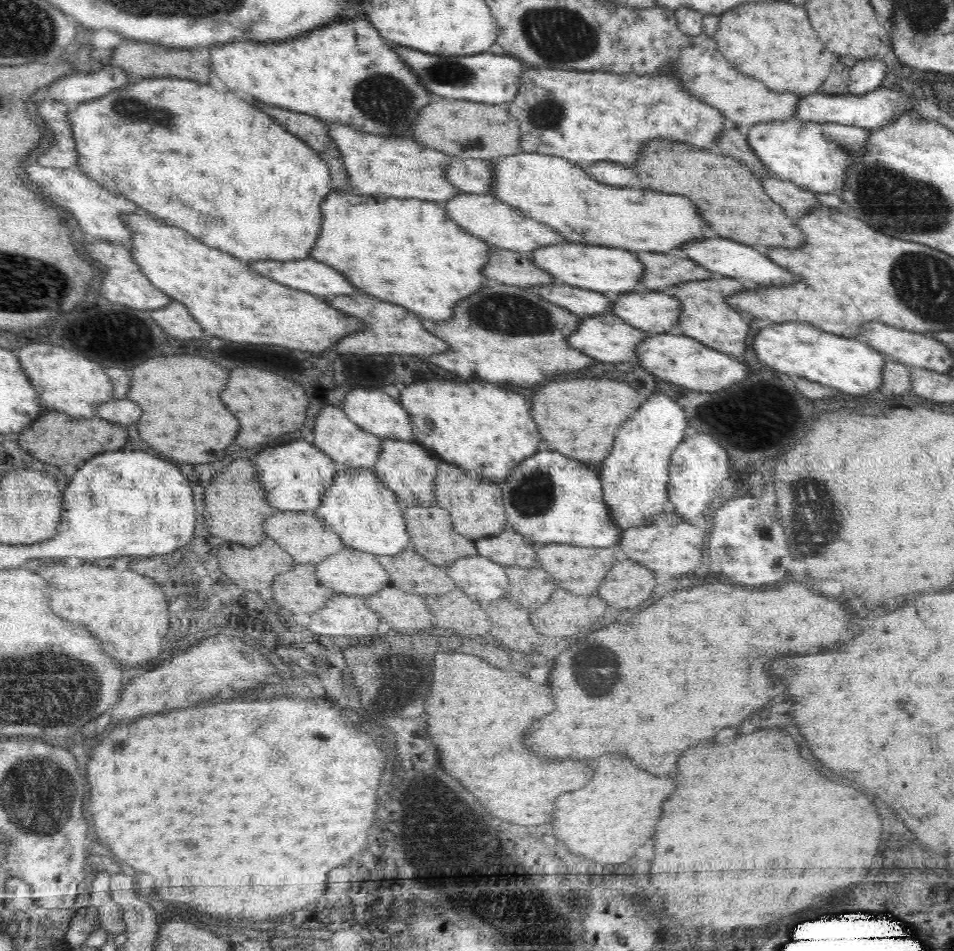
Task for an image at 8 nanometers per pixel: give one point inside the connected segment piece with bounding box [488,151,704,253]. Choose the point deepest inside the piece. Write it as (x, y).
(554, 191)

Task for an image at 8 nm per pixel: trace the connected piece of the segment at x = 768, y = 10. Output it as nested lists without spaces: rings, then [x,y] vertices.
[[[768,2],[768,4],[740,4],[720,16],[722,22],[714,36],[720,53],[724,58],[742,74],[760,80],[773,92],[790,92],[798,97],[806,97],[819,93],[828,78],[830,70],[835,63],[835,53],[828,52],[822,44],[818,33],[810,26],[804,6],[788,4],[788,2]]]

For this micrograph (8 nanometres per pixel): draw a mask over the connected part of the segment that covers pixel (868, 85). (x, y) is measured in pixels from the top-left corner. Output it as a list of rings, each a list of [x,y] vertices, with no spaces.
[[[874,57],[860,59],[850,68],[849,93],[862,95],[885,85],[886,63]]]

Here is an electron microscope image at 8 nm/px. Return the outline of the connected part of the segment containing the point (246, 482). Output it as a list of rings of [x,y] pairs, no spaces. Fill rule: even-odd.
[[[236,460],[218,476],[208,488],[204,490],[205,524],[214,538],[221,538],[224,542],[238,543],[247,547],[260,544],[266,537],[264,521],[275,512],[266,498],[266,491],[260,486],[256,467],[248,460]]]

